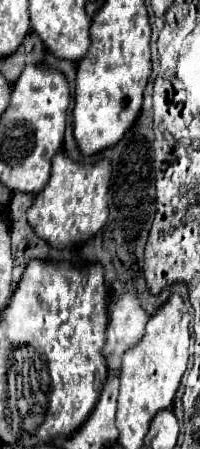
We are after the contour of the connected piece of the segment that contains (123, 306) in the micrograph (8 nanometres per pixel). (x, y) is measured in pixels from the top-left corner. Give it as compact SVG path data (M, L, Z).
M127 290L115 304L109 306L109 328L103 348L109 372L119 374L123 352L127 352L127 348L135 346L143 338L143 328L147 320L149 316L139 306L135 290Z

